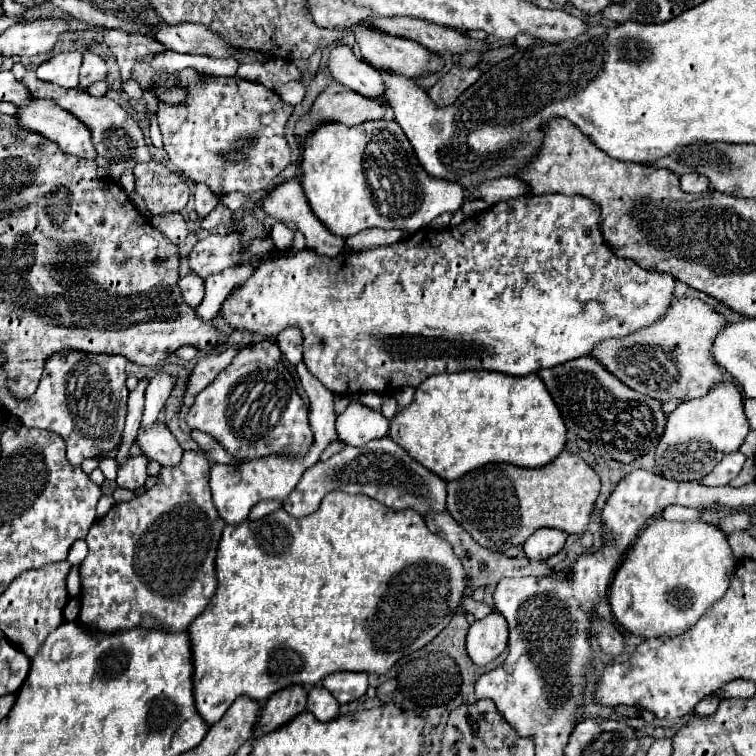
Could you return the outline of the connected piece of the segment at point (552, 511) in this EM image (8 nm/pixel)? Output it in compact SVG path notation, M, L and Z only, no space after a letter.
M563 452L543 468L527 470L511 464L487 464L459 480L447 482L447 510L481 546L495 552L505 552L505 546L523 544L539 528L557 528L567 534L581 534L591 520L599 488L601 482L595 470L579 454Z

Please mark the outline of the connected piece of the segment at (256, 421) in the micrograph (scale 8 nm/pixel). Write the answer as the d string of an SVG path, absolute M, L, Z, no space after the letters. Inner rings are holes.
M273 340L241 346L233 362L205 390L195 396L185 422L189 428L197 428L215 436L223 444L223 448L239 462L259 460L271 454L299 458L305 456L313 446L307 406L297 394L295 382L285 368L283 356ZM239 384L251 386L251 406L247 406L251 410L235 410L233 396Z

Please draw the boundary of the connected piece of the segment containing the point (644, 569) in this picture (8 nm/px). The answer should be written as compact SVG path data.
M653 520L639 532L623 564L615 572L609 604L615 620L631 634L647 638L677 638L695 624L709 606L723 598L735 574L735 556L727 536L707 522Z

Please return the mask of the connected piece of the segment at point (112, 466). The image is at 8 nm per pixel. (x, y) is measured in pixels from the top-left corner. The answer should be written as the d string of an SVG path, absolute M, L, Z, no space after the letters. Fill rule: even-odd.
M105 456L105 458L101 458L99 460L99 468L101 468L101 472L105 474L105 478L107 480L115 480L115 474L117 474L117 462L111 458L111 456Z

